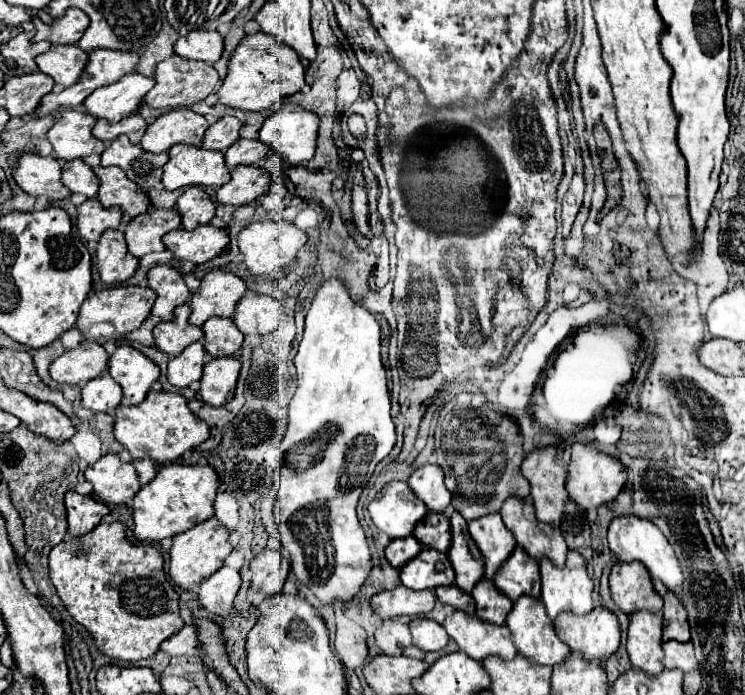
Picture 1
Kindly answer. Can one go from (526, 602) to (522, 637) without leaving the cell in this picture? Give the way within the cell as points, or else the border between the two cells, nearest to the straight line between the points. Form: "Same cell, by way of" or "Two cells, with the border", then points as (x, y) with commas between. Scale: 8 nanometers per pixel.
Same cell, by way of (522, 621)

